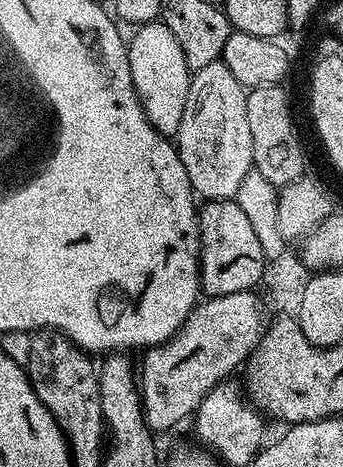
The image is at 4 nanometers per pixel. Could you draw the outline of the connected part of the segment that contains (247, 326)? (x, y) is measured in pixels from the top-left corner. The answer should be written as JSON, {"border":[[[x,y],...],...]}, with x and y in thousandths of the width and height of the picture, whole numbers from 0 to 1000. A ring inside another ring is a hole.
{"border":[[[714,619],[676,632],[601,636],[580,642],[563,666],[536,683],[531,698],[472,739],[434,741],[411,758],[414,782],[399,792],[402,842],[414,850],[414,878],[431,914],[452,929],[469,931],[481,919],[507,919],[531,899],[563,895],[583,863],[647,816],[673,805],[682,788],[714,784],[729,771],[758,726],[776,715],[781,677],[776,653],[749,636],[749,625]]]}

